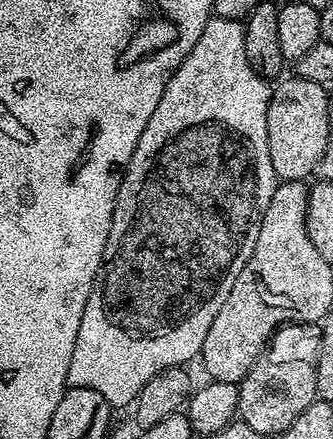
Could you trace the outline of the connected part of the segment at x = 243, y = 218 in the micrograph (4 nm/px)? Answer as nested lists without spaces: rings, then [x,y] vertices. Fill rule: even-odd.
[[[212,17],[205,25],[205,29],[201,29],[197,45],[193,45],[185,61],[181,61],[178,69],[171,74],[171,80],[165,85],[165,93],[161,93],[161,101],[157,101],[157,109],[153,109],[153,117],[149,117],[149,125],[145,125],[141,141],[137,141],[137,149],[133,149],[133,157],[123,170],[123,180],[119,186],[113,209],[113,221],[109,229],[109,241],[105,241],[103,260],[93,289],[89,293],[89,301],[85,301],[85,313],[81,317],[81,329],[77,329],[77,345],[73,349],[73,361],[69,361],[67,374],[70,386],[97,389],[97,393],[101,393],[101,397],[105,397],[105,401],[110,403],[112,408],[130,408],[141,393],[141,389],[145,389],[149,377],[157,377],[161,369],[190,364],[190,359],[194,355],[196,358],[202,352],[205,333],[209,333],[213,317],[217,317],[225,297],[229,297],[229,289],[233,289],[233,281],[237,281],[237,273],[245,269],[253,253],[253,245],[257,245],[257,233],[261,229],[263,214],[269,205],[269,197],[273,197],[277,186],[273,161],[269,161],[267,132],[267,110],[272,88],[268,80],[259,76],[249,65],[245,55],[243,29],[244,24],[240,20],[218,17]]]

